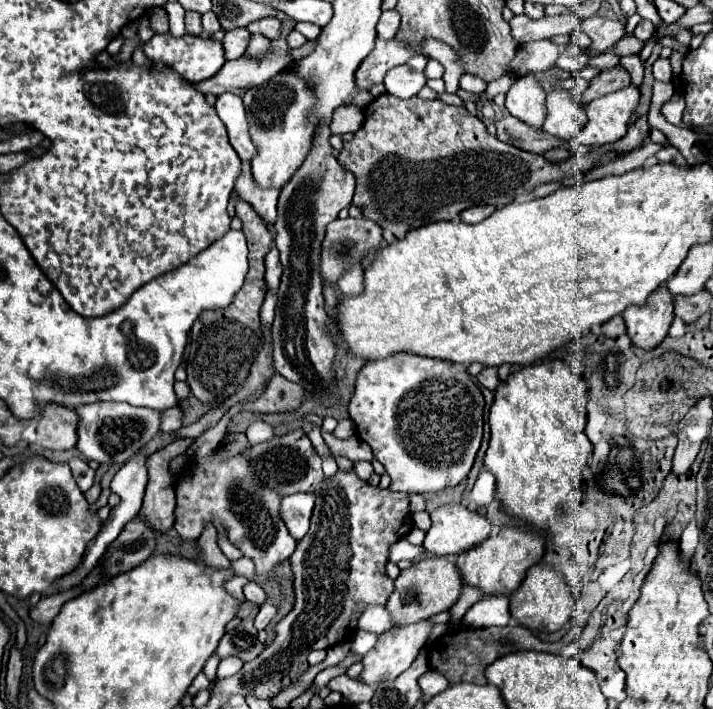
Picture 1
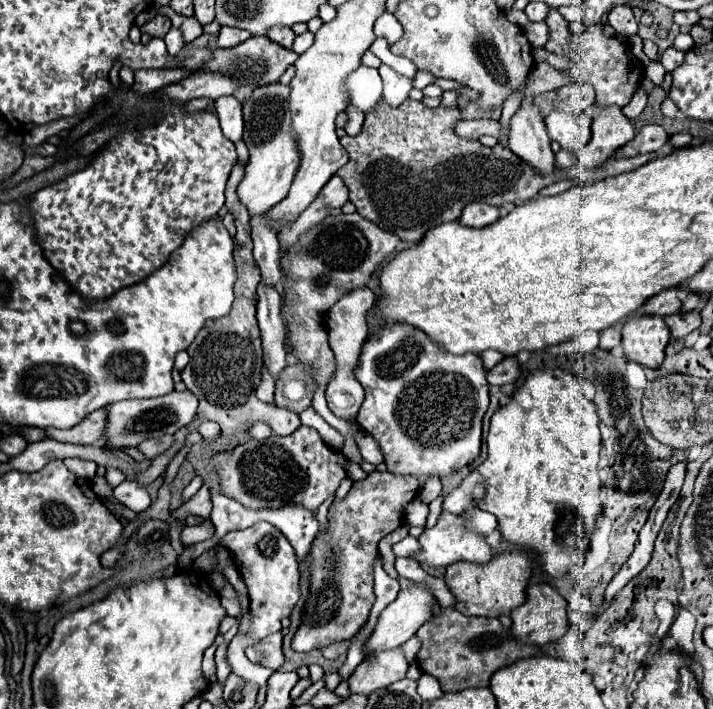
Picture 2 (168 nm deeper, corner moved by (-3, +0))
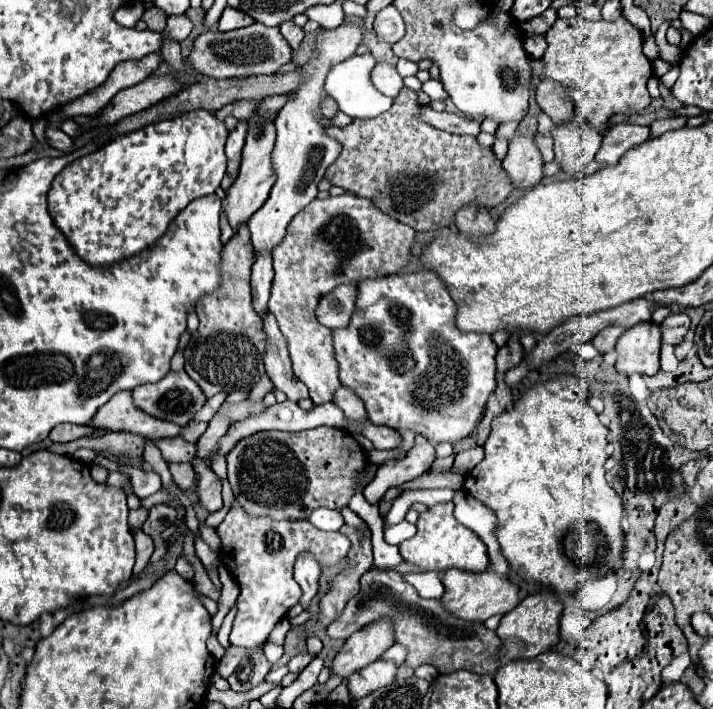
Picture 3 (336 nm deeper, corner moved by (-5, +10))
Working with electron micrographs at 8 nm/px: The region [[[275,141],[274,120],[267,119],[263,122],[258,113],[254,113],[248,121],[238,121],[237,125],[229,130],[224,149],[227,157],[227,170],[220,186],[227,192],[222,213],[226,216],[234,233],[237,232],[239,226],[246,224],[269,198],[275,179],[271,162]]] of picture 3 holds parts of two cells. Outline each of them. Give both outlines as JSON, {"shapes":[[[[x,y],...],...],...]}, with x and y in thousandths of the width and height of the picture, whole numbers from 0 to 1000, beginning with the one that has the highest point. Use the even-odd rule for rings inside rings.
{"shapes":[[[[362,159],[348,169],[348,183],[341,205],[339,224],[334,237],[332,251],[328,252],[324,264],[317,268],[318,278],[313,283],[311,300],[321,312],[321,319],[331,329],[335,319],[345,316],[351,307],[372,289],[377,279],[380,265],[384,258],[384,244],[381,240],[380,219],[387,199],[387,182],[383,168],[367,171]]],[[[337,169],[325,183],[321,183],[318,190],[314,210],[318,221],[318,240],[309,261],[316,269],[324,264],[328,252],[332,251],[331,245],[334,244],[334,237],[337,237],[346,183],[348,171]]]]}

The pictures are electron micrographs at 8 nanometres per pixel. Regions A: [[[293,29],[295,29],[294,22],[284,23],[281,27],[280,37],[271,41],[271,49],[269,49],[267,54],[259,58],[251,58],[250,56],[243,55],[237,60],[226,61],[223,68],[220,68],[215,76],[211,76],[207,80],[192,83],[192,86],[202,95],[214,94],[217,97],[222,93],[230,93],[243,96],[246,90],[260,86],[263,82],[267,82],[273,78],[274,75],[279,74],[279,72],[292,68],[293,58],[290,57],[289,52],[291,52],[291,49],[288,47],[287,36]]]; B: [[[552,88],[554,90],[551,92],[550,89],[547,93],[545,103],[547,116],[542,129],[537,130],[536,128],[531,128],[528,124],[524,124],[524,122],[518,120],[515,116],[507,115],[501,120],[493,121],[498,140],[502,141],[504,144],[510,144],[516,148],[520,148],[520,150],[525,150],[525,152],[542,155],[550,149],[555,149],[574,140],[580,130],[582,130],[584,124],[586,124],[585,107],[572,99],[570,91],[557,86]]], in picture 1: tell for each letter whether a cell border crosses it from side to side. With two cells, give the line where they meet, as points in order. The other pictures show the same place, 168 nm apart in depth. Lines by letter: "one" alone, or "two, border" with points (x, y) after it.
A: one
B: two, border (540, 129), (557, 137), (564, 143)

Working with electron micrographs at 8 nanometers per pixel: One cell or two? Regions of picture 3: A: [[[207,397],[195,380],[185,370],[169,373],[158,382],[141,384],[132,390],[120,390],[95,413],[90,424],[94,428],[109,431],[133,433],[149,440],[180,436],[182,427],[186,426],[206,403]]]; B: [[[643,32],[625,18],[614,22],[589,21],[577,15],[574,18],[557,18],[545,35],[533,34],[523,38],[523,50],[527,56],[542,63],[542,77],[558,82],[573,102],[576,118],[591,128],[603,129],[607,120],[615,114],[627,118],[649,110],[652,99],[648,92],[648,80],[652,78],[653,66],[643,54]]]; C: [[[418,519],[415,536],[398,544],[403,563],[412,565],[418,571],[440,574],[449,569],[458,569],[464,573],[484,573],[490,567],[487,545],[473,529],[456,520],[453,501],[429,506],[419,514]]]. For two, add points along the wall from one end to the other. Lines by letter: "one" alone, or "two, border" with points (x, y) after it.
A: two, border (132, 390), (132, 401), (140, 409), (155, 417), (173, 421), (181, 427)
B: two, border (544, 35), (546, 46), (540, 59)
C: one

